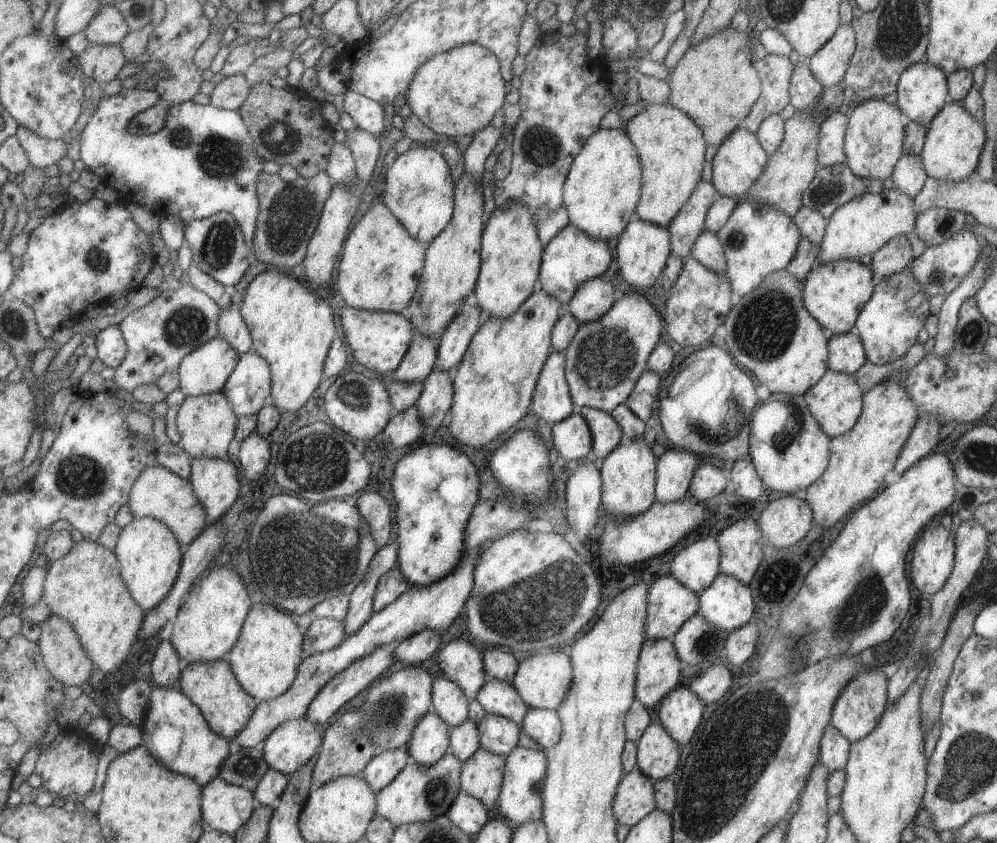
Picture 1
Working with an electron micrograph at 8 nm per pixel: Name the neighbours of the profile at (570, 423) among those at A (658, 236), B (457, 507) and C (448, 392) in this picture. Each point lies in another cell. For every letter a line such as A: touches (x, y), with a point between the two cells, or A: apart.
A: apart
B: apart
C: apart

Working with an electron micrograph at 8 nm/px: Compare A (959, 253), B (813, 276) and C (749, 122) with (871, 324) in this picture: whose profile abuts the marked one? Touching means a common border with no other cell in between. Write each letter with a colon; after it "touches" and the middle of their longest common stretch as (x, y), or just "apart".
A: touches (918, 282)
B: touches (861, 306)
C: apart

